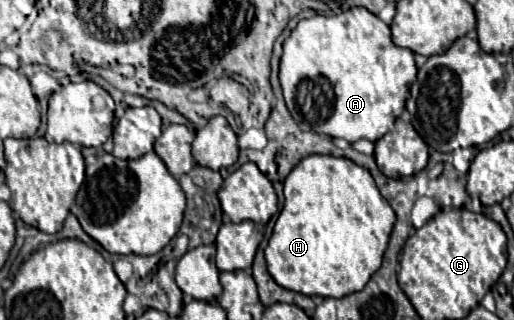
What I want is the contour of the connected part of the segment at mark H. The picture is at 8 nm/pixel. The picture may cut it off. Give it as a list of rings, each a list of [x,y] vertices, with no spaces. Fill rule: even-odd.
[[[308,155],[286,177],[284,197],[284,207],[264,250],[267,270],[272,279],[284,289],[308,297],[320,295],[342,299],[362,291],[370,277],[380,269],[390,233],[396,223],[396,213],[380,195],[370,171],[362,169],[362,165],[354,165],[354,161],[346,157]]]

